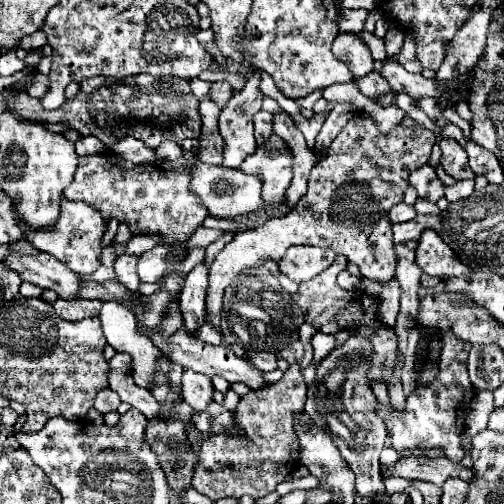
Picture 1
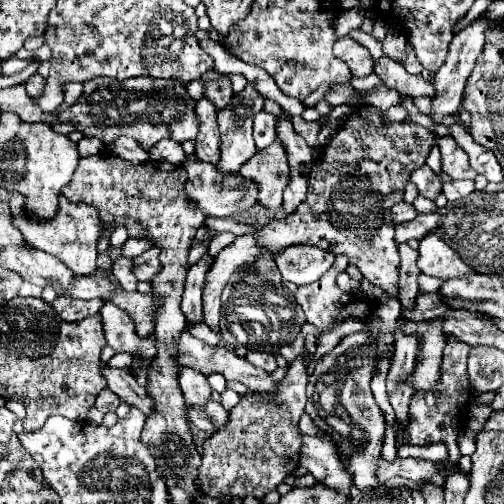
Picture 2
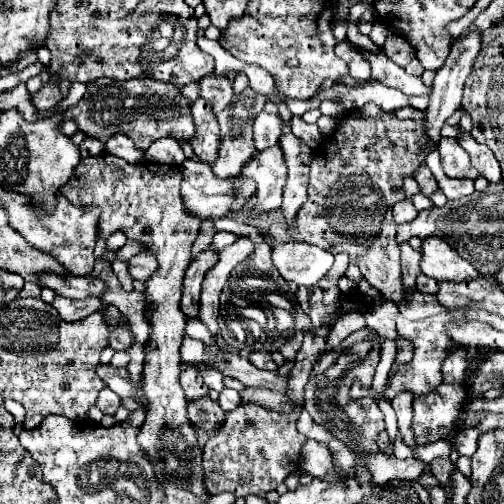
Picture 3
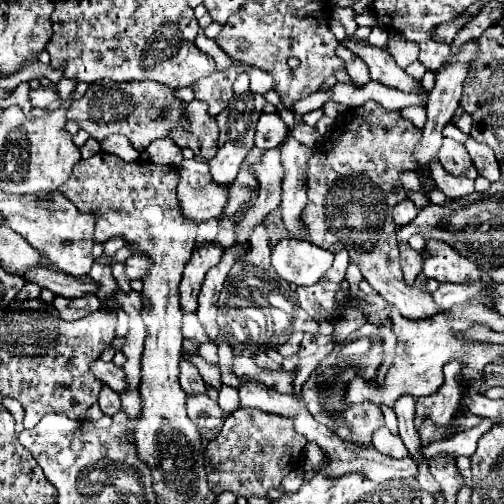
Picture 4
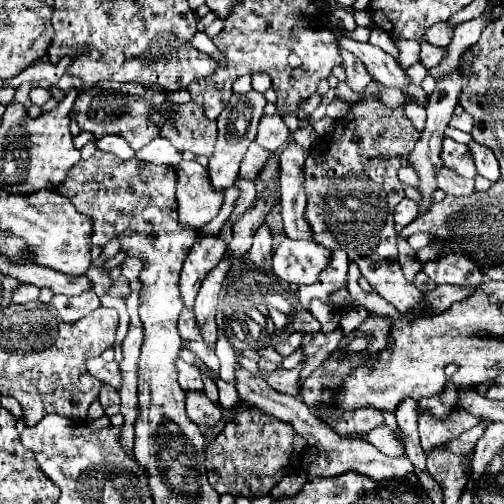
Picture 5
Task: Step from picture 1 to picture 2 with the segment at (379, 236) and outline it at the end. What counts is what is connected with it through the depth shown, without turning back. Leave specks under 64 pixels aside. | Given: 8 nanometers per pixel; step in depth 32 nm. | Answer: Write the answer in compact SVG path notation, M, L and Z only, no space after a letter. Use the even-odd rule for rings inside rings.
M362 106L362 108L350 112L350 116L344 120L344 124L334 134L332 140L330 140L330 144L324 146L324 150L312 162L308 198L296 210L296 216L292 216L292 220L274 220L264 228L256 228L254 234L238 236L230 246L226 246L216 256L216 264L212 264L212 268L208 270L206 284L204 284L204 296L202 296L202 314L204 314L202 320L204 320L204 324L210 326L212 332L218 332L222 288L228 284L230 276L240 266L252 264L262 248L268 248L272 254L276 254L276 252L280 252L280 248L286 248L288 244L312 244L312 246L330 250L334 254L346 254L350 258L350 264L358 266L362 276L370 284L382 288L386 294L398 296L400 254L398 254L398 244L394 240L394 222L392 222L390 208L404 200L404 186L406 186L410 174L426 162L426 156L430 152L428 144L432 144L432 134L428 132L428 128L424 128L412 120L388 122L380 116L378 108Z

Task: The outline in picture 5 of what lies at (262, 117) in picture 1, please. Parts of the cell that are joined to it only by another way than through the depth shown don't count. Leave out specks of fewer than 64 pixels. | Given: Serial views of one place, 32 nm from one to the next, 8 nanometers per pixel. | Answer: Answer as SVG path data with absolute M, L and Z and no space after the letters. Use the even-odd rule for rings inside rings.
M264 116L260 120L258 126L258 134L256 134L256 142L268 150L280 150L288 140L290 140L290 130L284 124L284 120L280 116Z

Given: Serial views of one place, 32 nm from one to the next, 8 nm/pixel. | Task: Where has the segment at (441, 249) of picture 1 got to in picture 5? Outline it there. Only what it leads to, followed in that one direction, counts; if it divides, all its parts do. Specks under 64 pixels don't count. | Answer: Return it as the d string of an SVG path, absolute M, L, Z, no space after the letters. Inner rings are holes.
M444 248L444 256L440 256L440 260L436 260L436 264L424 264L422 270L438 286L452 284L452 286L476 288L488 280L468 256L456 254L450 248Z

